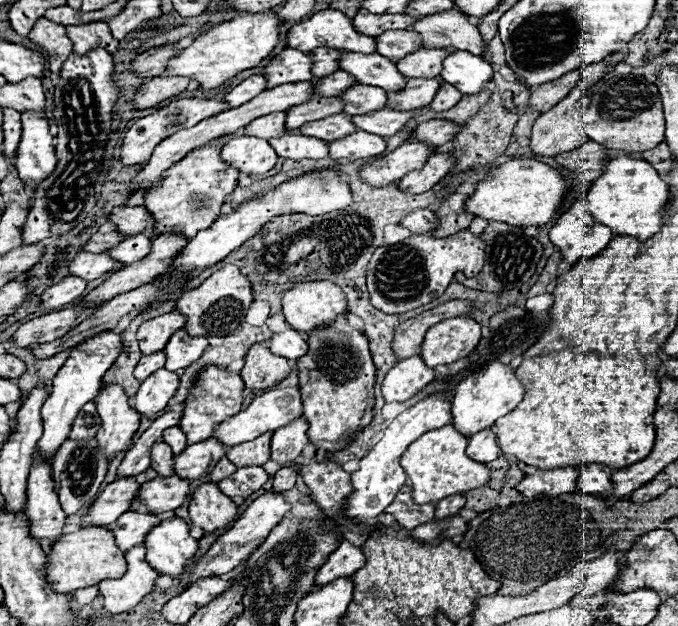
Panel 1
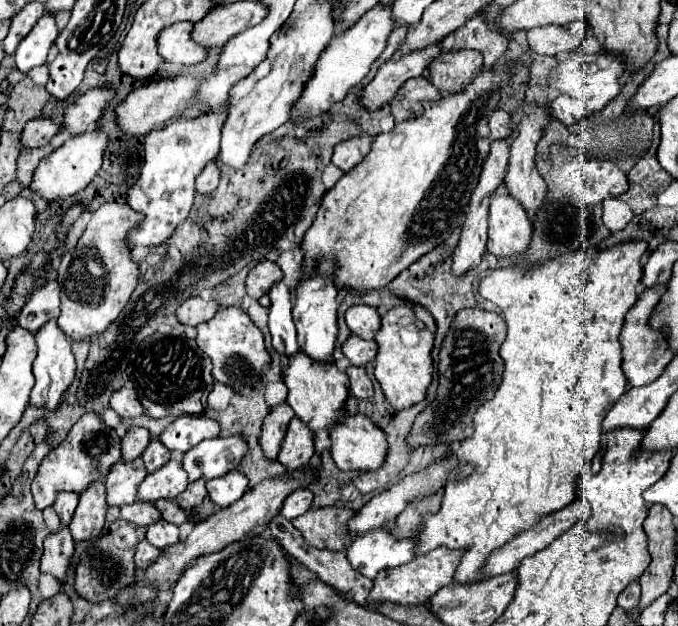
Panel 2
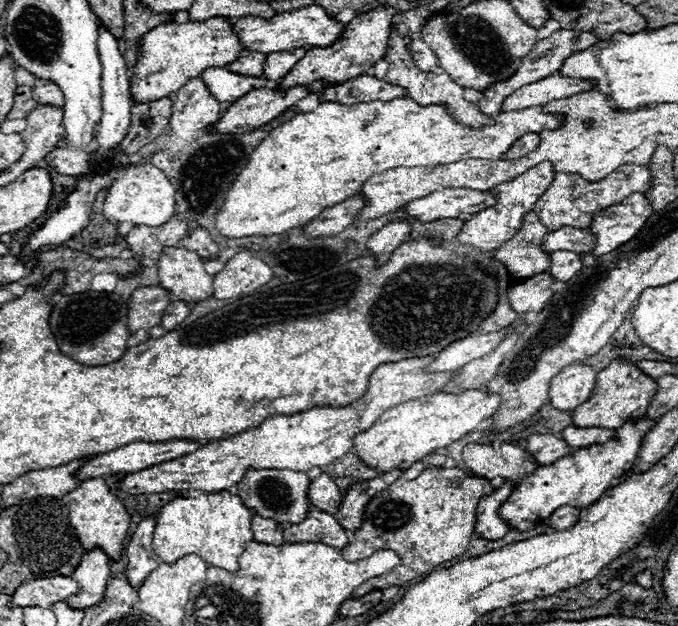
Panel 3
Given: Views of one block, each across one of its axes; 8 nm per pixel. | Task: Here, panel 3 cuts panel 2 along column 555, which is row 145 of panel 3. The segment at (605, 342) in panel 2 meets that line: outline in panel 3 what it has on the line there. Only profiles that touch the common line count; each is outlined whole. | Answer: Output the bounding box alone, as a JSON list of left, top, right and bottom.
[216,98,564,238]

